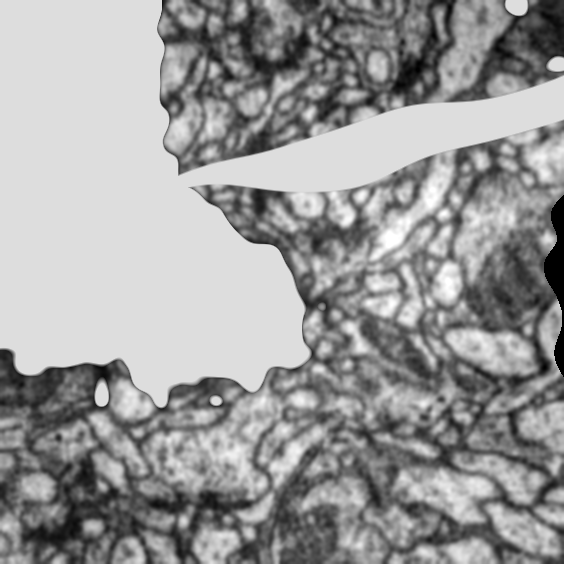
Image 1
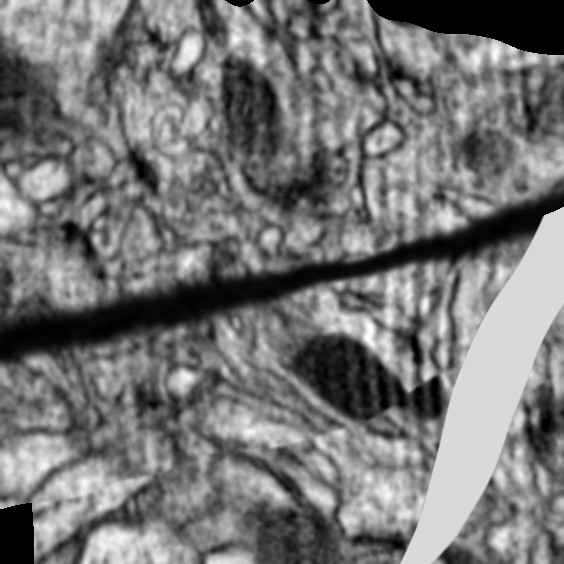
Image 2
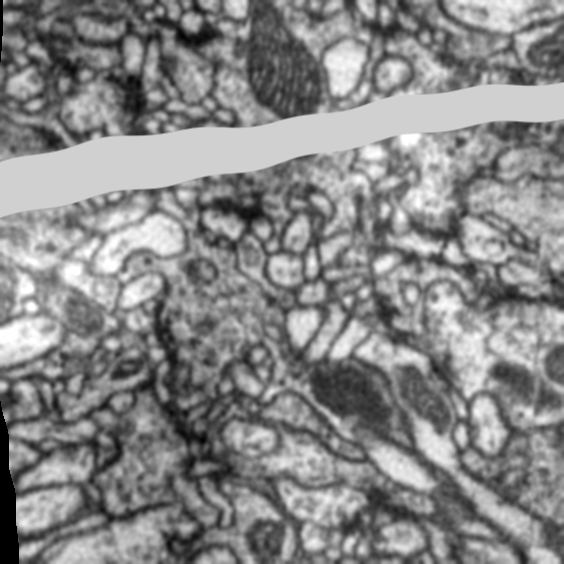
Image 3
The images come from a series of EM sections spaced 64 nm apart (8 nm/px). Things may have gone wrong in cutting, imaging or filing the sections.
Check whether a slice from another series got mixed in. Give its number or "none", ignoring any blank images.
none

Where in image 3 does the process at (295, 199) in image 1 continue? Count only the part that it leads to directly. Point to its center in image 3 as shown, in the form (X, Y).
(286, 270)

